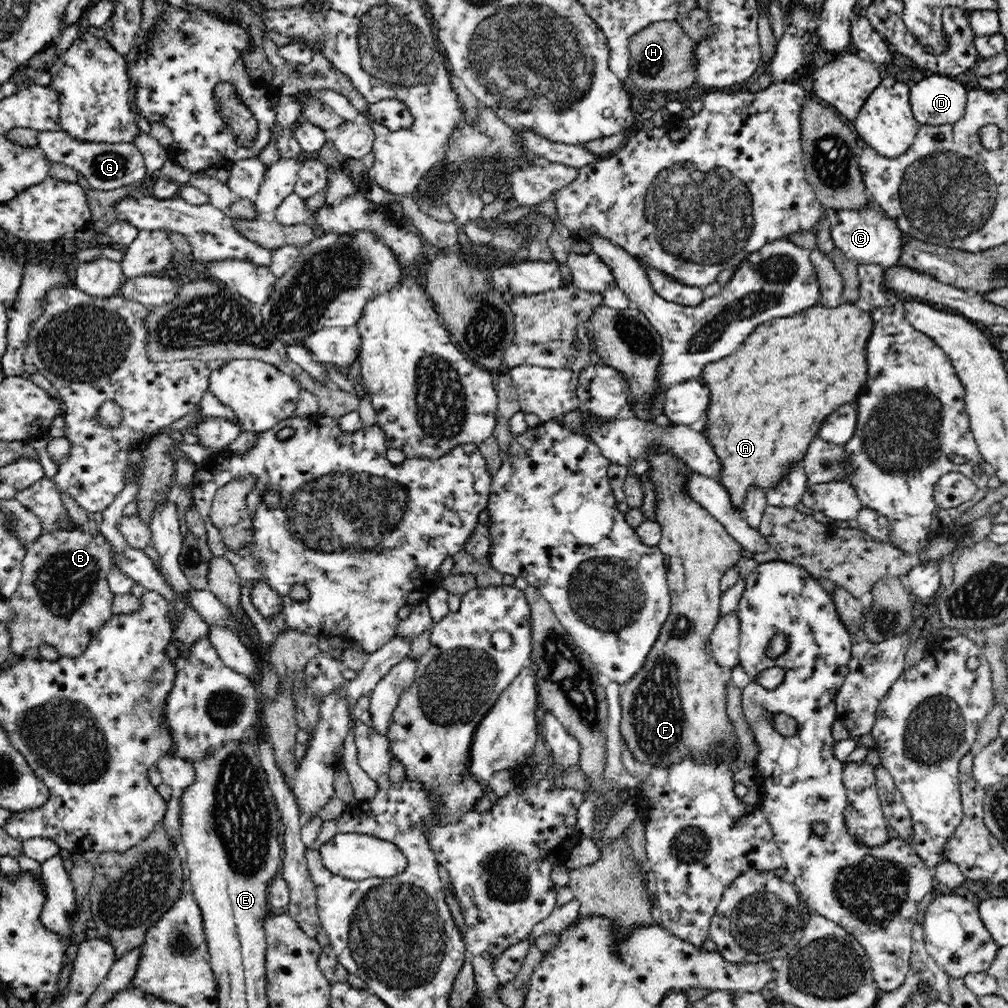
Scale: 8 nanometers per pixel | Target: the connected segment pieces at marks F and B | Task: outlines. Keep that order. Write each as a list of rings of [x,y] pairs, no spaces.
[[[660,448],[652,450],[643,459],[648,464],[646,474],[652,479],[653,490],[656,491],[653,520],[662,527],[657,546],[664,555],[671,609],[642,670],[636,672],[628,684],[620,686],[622,741],[634,758],[647,766],[672,764],[672,760],[680,760],[680,756],[688,756],[688,752],[696,752],[696,756],[700,756],[700,752],[708,752],[716,740],[724,740],[724,744],[736,744],[736,748],[740,748],[734,726],[726,712],[730,675],[716,662],[710,648],[710,637],[720,617],[721,578],[742,558],[745,549],[732,538],[720,521],[687,495],[687,470],[690,468],[680,458],[668,455]]]
[[[76,529],[44,532],[27,545],[26,556],[22,560],[21,581],[10,598],[15,614],[7,622],[10,655],[22,657],[28,648],[40,648],[42,644],[54,646],[60,657],[80,657],[85,652],[94,634],[113,615],[112,600],[115,594],[108,586],[108,574],[114,566],[108,552],[109,548],[98,545],[90,533]]]

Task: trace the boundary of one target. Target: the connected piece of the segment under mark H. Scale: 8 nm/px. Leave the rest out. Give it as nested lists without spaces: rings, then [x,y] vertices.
[[[660,20],[648,24],[628,38],[628,86],[647,92],[679,92],[695,86],[696,62],[693,62],[693,39],[676,21]]]

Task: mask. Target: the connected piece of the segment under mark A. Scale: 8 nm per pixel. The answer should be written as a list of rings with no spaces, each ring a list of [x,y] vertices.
[[[846,302],[837,308],[818,304],[795,316],[776,318],[756,327],[734,354],[703,368],[700,380],[710,389],[703,432],[721,464],[717,479],[730,492],[735,508],[742,509],[750,486],[764,491],[776,486],[792,464],[802,462],[822,422],[836,408],[856,401],[862,393],[867,383],[867,344],[874,326],[868,312]]]

